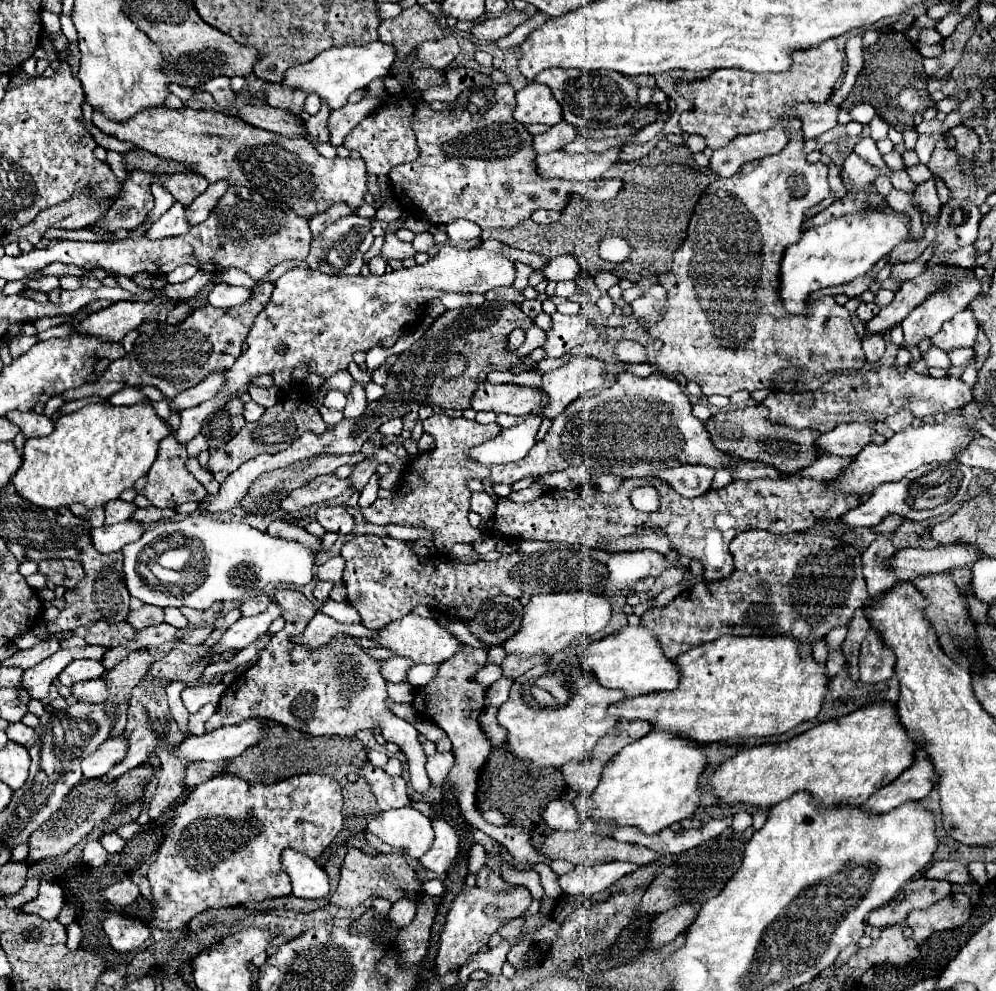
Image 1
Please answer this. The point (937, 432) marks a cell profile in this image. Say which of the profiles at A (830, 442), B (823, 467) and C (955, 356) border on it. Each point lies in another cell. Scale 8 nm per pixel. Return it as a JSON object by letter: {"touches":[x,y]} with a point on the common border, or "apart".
{"A":{"touches":[863,448]},"B":{"touches":[844,469]},"C":"apart"}

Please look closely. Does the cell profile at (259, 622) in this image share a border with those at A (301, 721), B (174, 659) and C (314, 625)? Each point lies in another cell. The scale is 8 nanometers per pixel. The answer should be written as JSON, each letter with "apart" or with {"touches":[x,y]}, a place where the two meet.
{"A":{"touches":[279,605]},"B":{"touches":[224,651]},"C":"apart"}

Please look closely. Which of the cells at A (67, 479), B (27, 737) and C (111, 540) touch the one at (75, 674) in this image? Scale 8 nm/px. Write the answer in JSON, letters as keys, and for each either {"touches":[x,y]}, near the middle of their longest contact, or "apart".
{"A":"apart","B":"apart","C":"apart"}

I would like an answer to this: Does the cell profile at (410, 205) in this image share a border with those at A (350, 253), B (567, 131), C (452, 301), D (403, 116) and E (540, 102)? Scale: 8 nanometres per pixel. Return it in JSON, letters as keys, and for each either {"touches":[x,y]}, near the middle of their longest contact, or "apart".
{"A":"apart","B":{"touches":[533,146]},"C":"apart","D":{"touches":[415,139]},"E":{"touches":[514,109]}}

